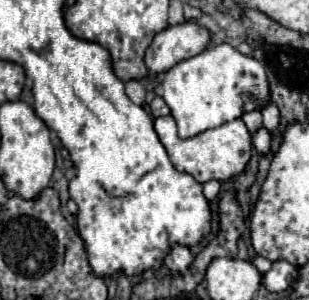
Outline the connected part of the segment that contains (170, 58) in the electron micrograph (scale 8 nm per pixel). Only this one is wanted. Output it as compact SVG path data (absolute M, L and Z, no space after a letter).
M190 20L164 28L164 32L154 36L144 58L150 74L156 76L194 54L200 54L208 46L210 38L210 30Z

